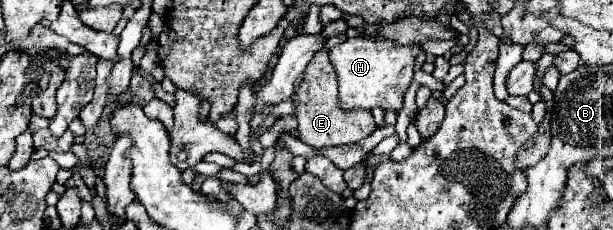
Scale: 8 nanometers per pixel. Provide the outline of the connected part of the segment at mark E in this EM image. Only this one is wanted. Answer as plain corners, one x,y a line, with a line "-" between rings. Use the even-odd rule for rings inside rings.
345,33
330,38
324,45
324,49
318,51
312,57
312,61
306,67
304,81
302,81
302,85
296,93
298,95
296,119
298,119
300,141
304,141
304,143
308,143
310,147
316,147
316,149
358,143
376,129
376,123
374,123
370,111
366,111
366,109
342,109
338,105
338,81
336,81
338,77
334,73
334,65
330,65
328,50
346,41
346,39

